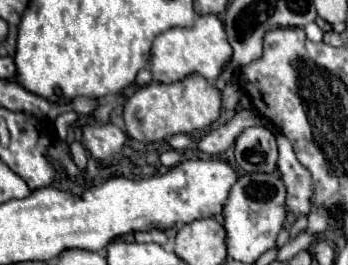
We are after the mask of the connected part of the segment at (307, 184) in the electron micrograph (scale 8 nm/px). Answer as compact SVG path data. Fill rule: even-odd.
M283 134L277 136L277 146L279 146L277 168L287 186L287 212L307 214L311 210L311 194L313 194L311 174L307 172L307 168L299 164L291 148L291 142Z

